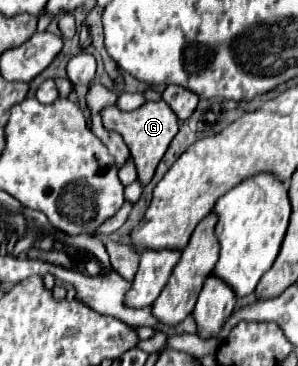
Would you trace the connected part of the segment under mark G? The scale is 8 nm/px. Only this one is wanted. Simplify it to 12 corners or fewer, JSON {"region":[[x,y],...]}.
{"region":[[164,101],[104,109],[104,125],[122,135],[138,181],[152,181],[178,133]]}

